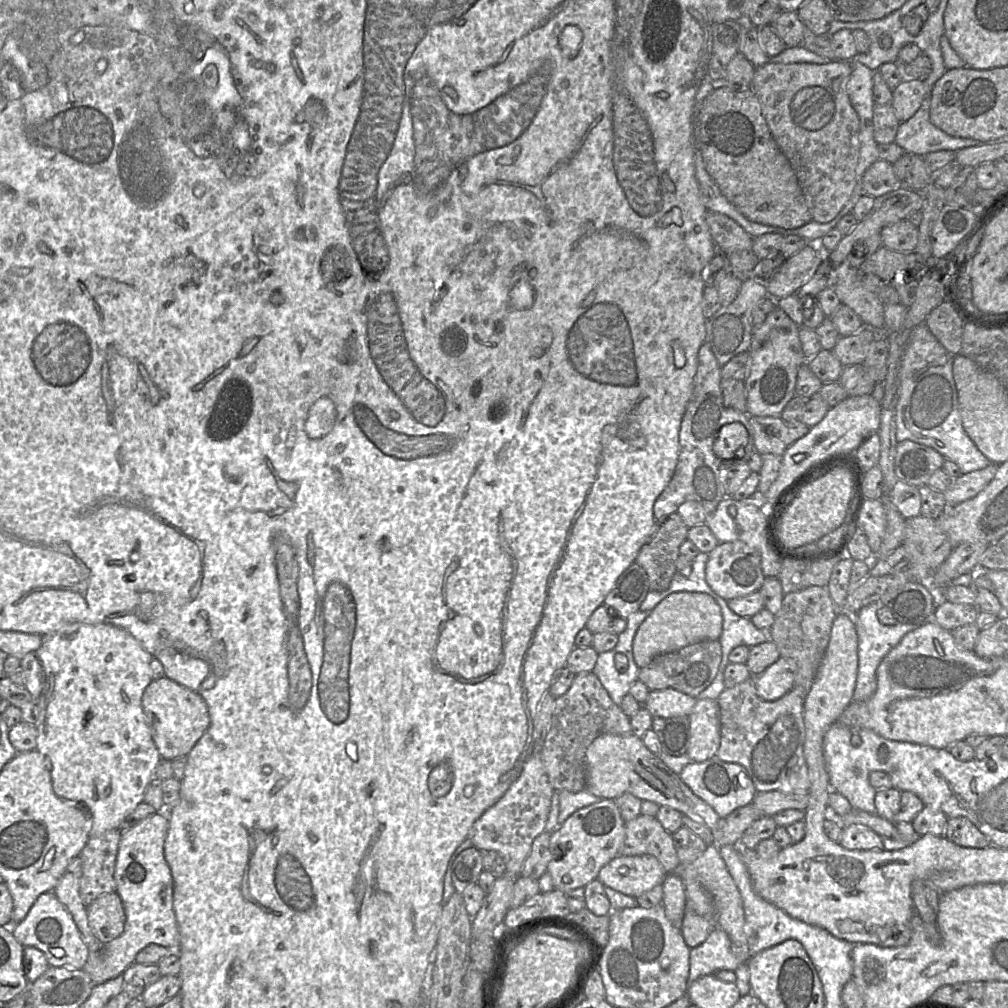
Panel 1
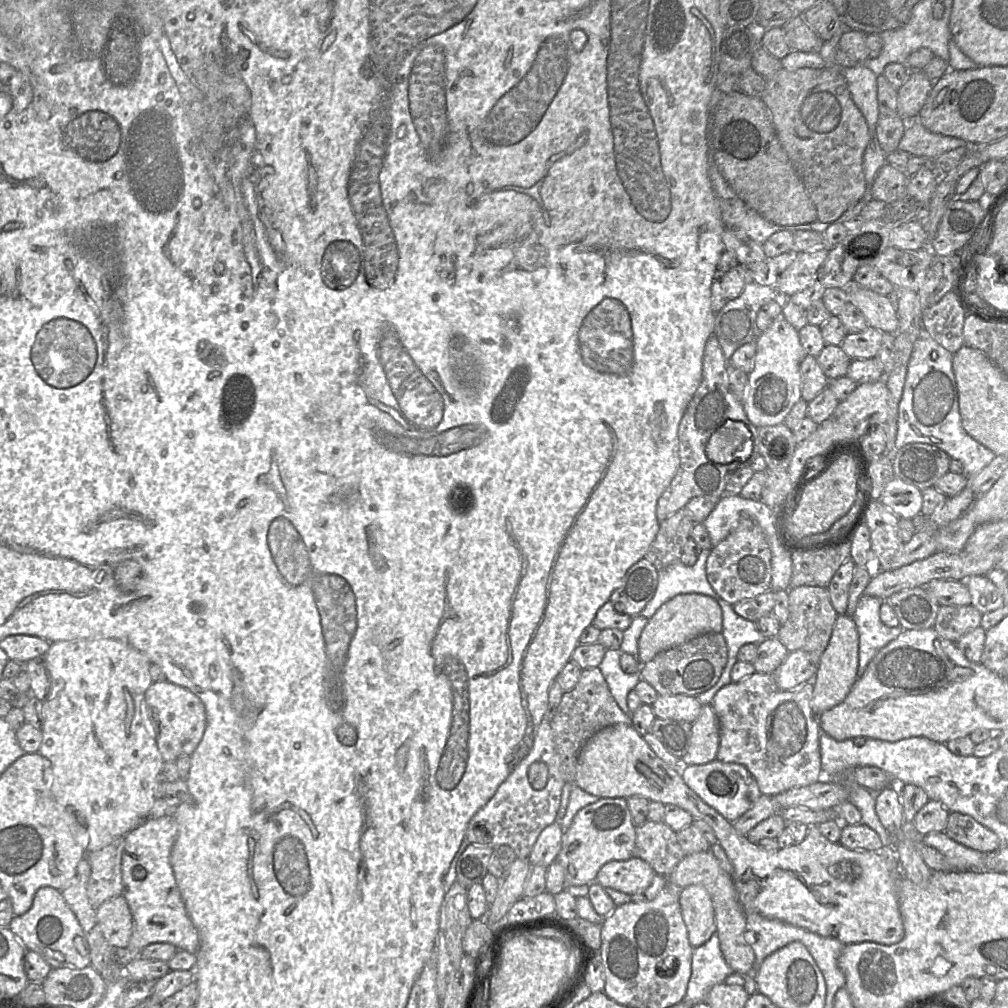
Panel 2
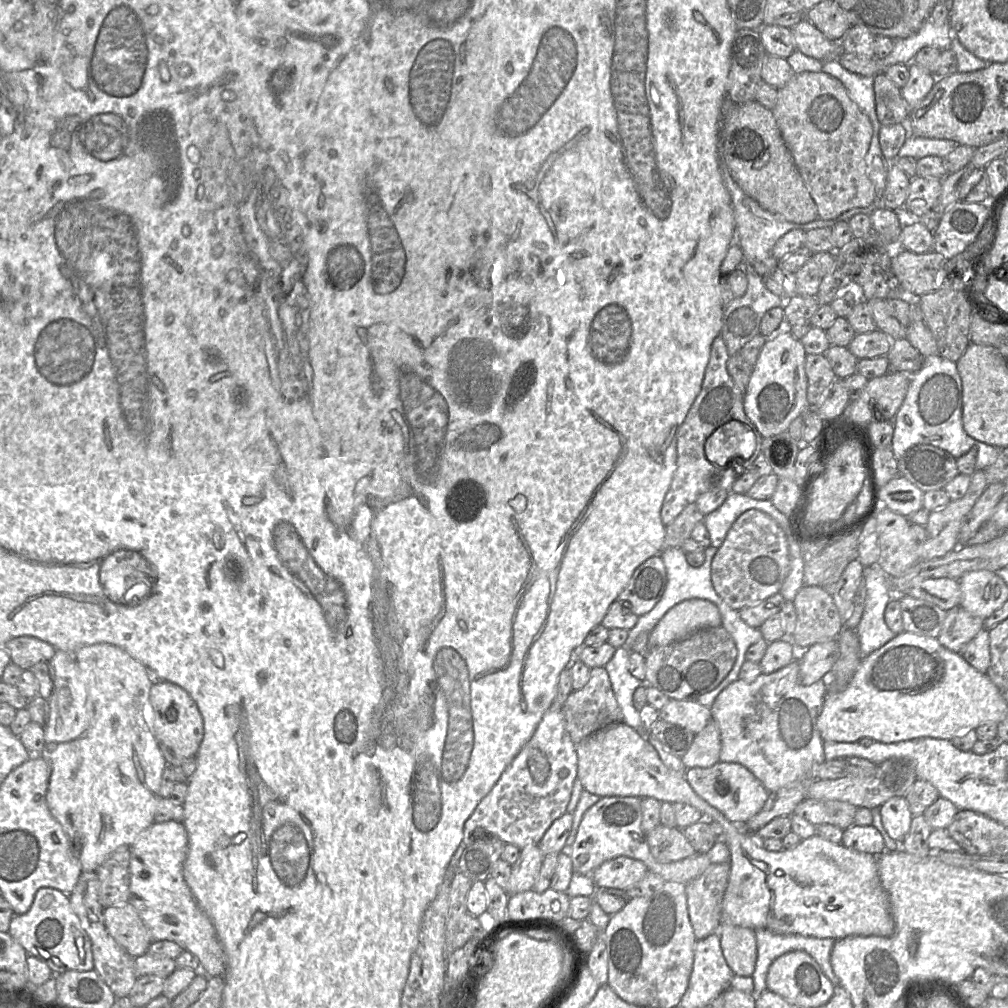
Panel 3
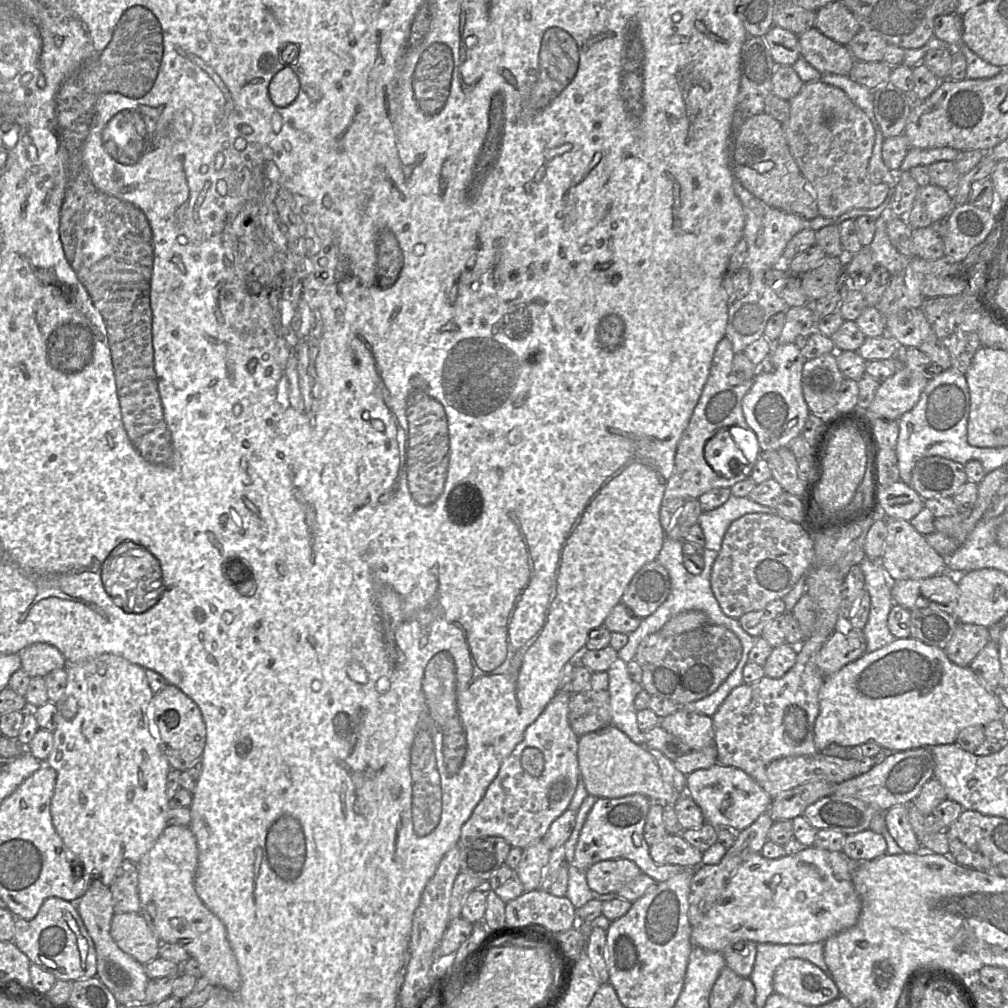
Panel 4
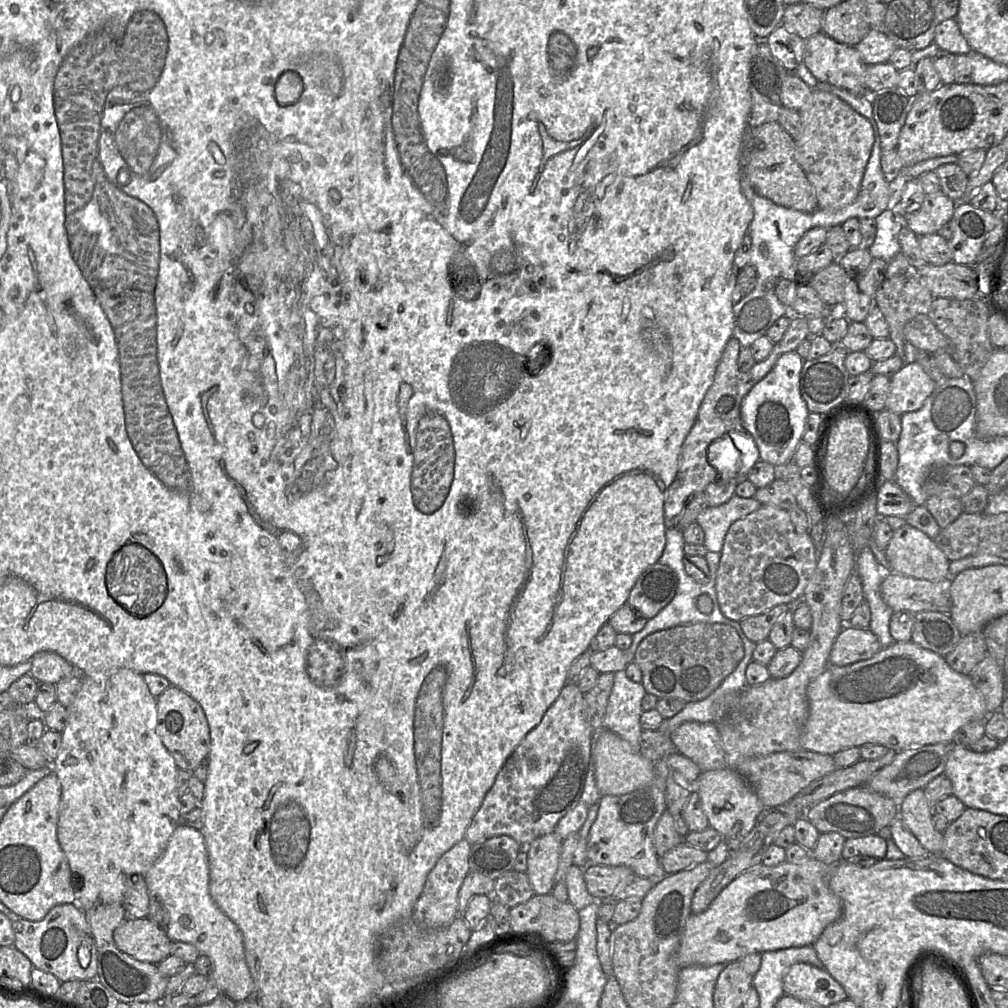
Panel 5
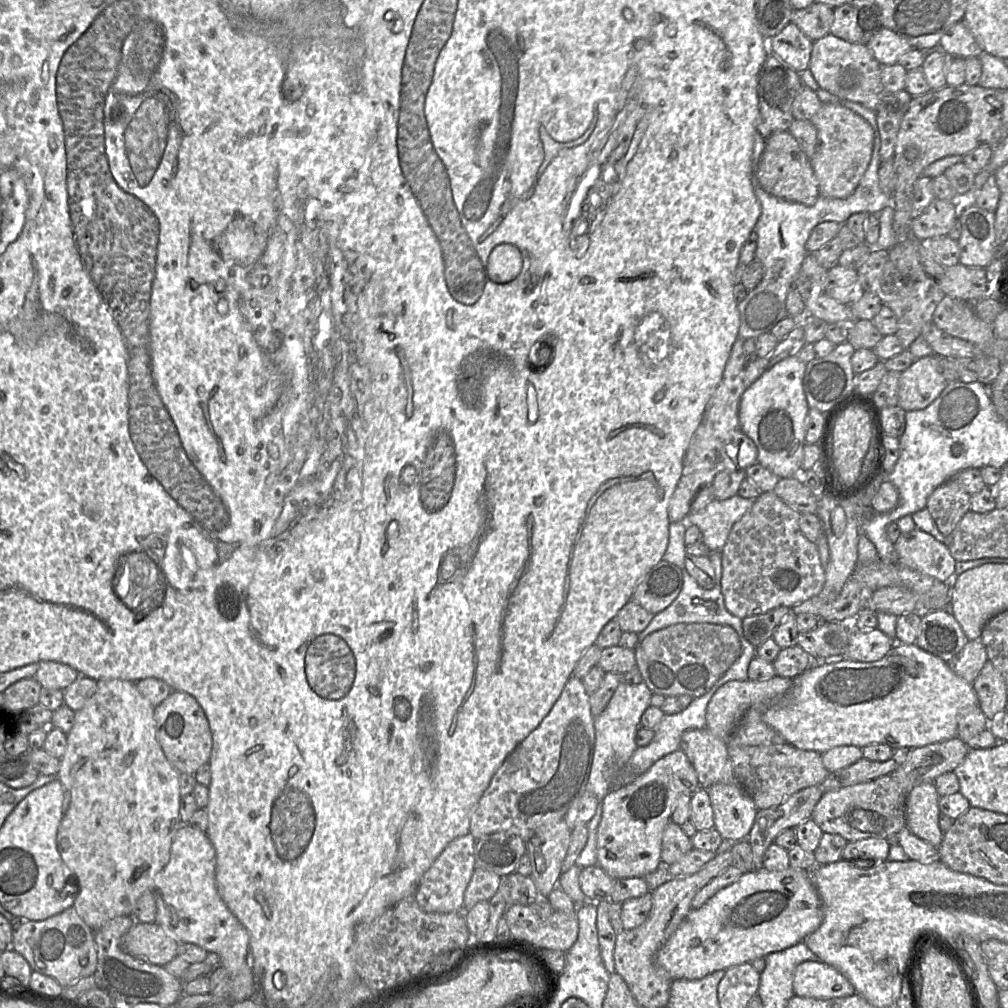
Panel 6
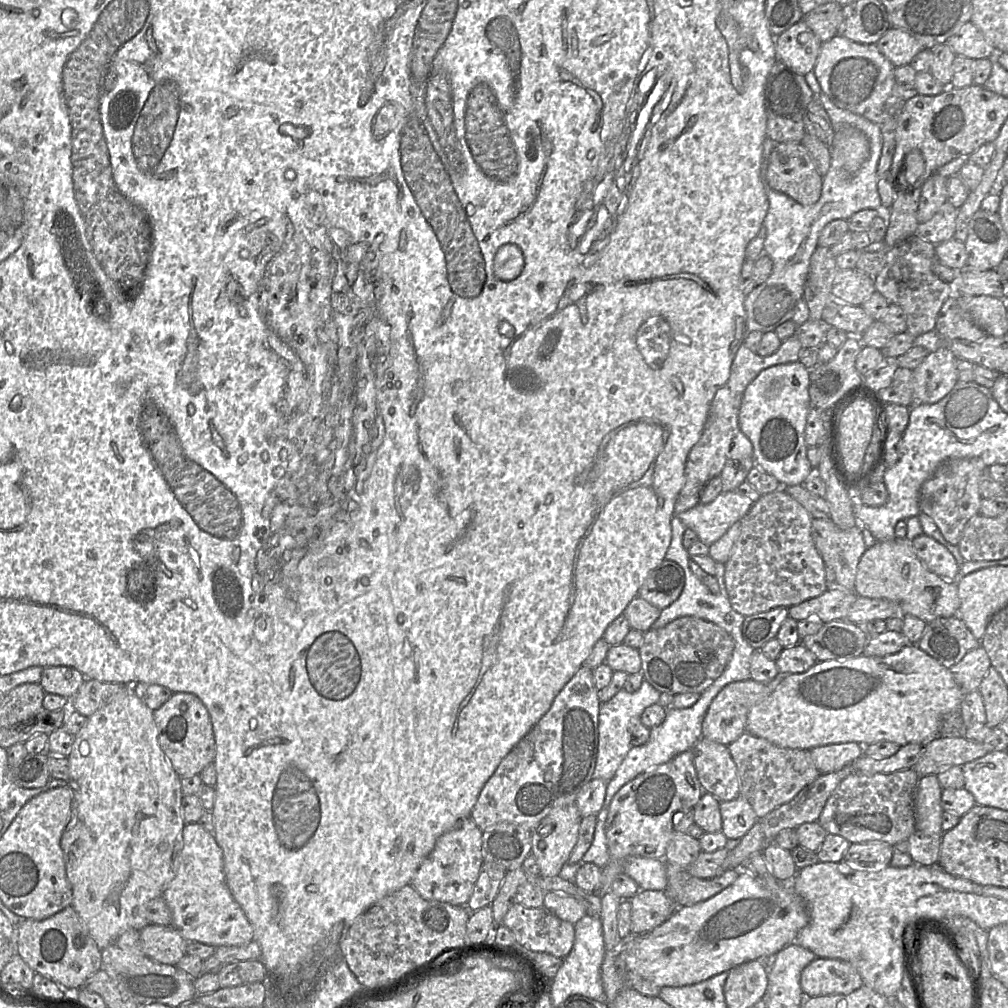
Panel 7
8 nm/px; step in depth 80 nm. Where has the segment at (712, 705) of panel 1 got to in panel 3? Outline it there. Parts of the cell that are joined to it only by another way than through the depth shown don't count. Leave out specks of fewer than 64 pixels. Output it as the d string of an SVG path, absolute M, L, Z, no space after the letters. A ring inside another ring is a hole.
M710 720L702 731L696 734L688 751L680 759L685 768L709 768L720 761L721 740L719 729Z

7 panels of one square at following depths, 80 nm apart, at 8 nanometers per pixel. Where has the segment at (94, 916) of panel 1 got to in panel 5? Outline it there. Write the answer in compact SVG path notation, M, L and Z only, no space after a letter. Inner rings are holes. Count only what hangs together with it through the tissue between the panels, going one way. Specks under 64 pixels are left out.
M126 918L113 932L114 943L132 958L158 964L171 954L171 940L149 918Z

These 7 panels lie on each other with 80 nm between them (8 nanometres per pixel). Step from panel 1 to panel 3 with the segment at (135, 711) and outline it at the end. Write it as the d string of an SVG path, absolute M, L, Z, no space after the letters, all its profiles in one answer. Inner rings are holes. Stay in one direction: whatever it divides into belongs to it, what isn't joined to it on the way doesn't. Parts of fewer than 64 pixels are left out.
M99 643L80 647L72 651L57 650L48 661L53 680L53 693L47 702L49 703L49 719L44 728L45 746L41 757L51 766L46 801L51 815L62 826L65 834L72 842L72 853L80 859L82 872L96 872L105 859L120 846L130 846L136 837L155 821L154 816L162 797L159 794L161 778L167 761L163 757L153 732L148 728L143 709L145 704L150 704L149 696L153 685L147 677L146 666L131 657L125 650L117 646Z

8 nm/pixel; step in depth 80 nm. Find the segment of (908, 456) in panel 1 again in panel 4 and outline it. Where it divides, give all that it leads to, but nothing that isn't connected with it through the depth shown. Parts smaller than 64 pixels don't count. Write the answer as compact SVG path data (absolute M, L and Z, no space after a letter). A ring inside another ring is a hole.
M930 455L916 460L912 469L911 487L922 499L953 497L967 480L962 463Z

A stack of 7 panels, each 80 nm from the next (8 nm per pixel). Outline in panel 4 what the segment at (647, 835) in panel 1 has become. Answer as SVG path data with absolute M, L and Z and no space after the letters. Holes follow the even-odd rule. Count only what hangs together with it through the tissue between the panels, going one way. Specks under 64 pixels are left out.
M667 834L660 842L650 846L650 856L659 865L695 867L702 865L702 852L686 842L681 835Z

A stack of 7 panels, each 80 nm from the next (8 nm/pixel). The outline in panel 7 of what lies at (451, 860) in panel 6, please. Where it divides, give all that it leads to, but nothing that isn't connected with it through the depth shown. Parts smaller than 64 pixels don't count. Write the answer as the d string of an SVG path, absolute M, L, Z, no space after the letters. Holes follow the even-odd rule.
M471 817L439 836L430 854L417 869L411 885L426 900L466 906L484 864L483 831Z

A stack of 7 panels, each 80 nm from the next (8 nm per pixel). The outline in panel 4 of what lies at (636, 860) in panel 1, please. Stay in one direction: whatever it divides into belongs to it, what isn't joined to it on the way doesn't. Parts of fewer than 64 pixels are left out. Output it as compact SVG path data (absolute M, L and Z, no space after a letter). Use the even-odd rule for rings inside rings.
M627 859L600 861L586 870L588 887L595 893L608 894L617 891L634 880L642 872Z

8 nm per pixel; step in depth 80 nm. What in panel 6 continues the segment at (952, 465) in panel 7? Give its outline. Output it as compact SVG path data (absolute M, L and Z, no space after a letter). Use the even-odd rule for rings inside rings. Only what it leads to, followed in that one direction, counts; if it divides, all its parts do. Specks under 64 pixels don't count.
M953 479L937 487L929 496L926 508L946 538L952 534L965 513L970 511L970 497Z

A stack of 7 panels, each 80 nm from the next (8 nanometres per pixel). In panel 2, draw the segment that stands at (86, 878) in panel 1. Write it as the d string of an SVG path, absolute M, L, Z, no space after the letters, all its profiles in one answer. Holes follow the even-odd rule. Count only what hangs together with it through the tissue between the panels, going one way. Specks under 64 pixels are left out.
M118 837L106 847L86 854L91 866L87 893L91 904L99 907L105 901L123 894L122 855L125 837Z

